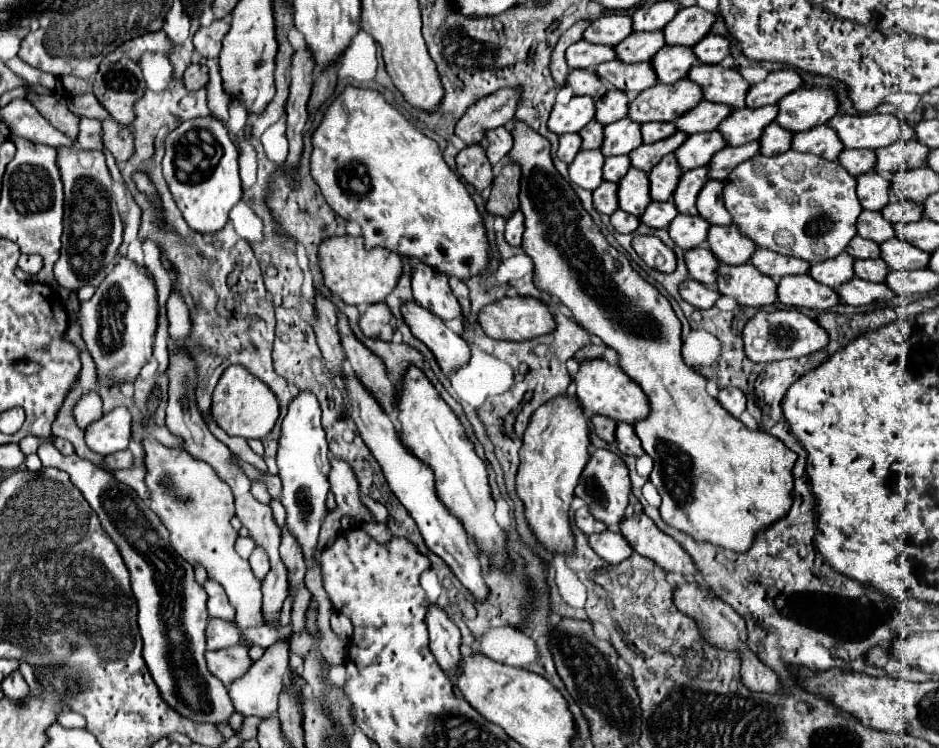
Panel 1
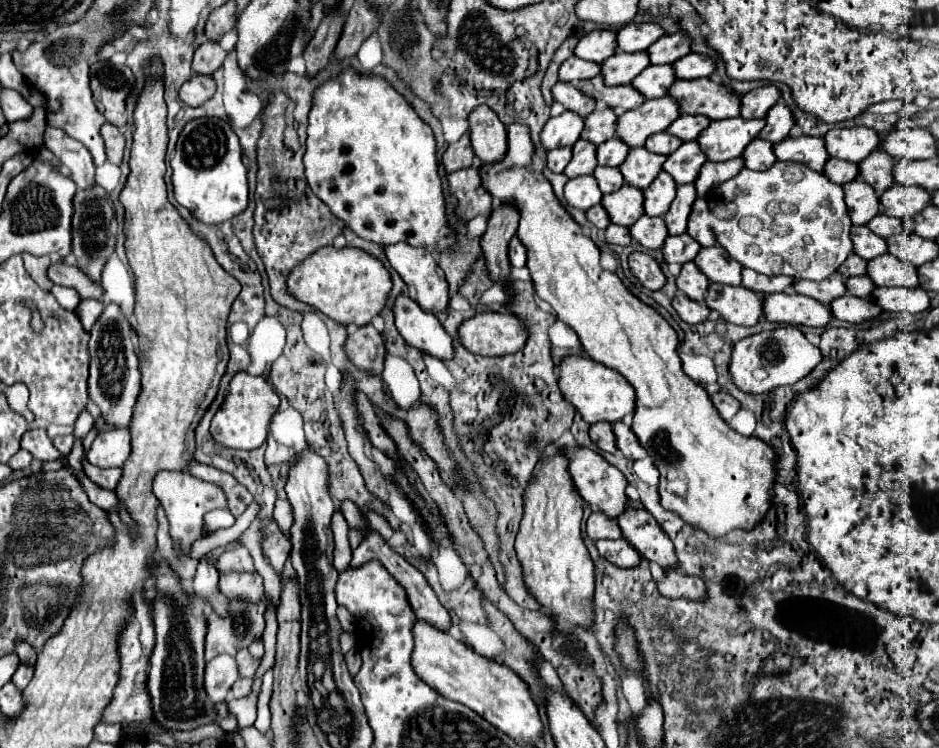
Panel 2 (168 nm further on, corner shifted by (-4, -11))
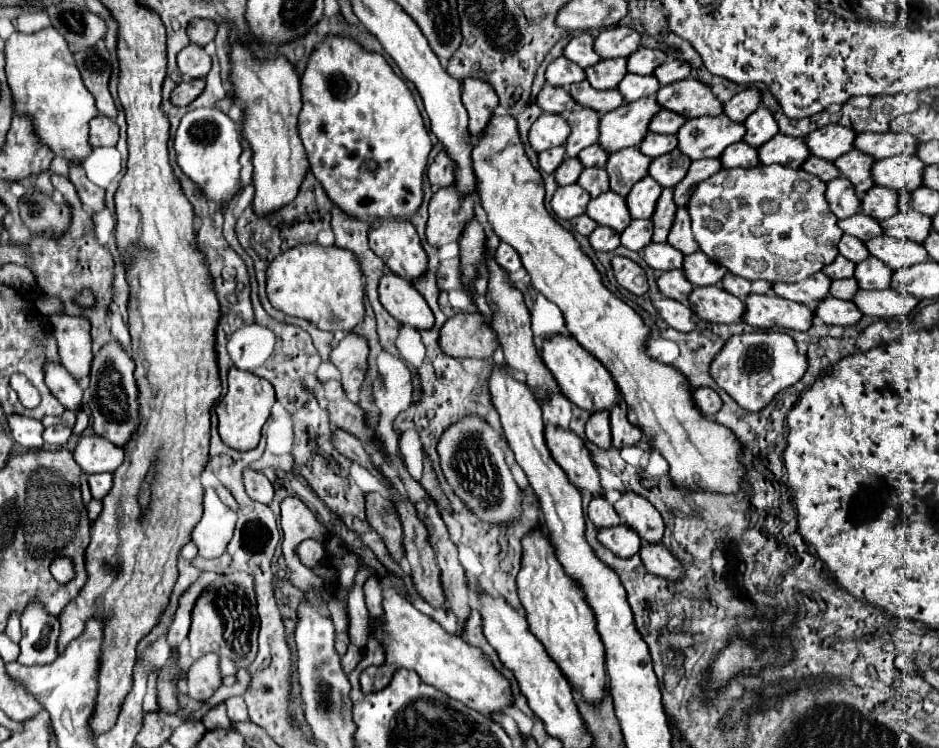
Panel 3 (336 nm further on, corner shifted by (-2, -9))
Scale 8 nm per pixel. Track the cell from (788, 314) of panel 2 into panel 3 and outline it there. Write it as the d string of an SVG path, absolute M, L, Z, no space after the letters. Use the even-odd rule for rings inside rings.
M751 294L745 298L743 320L761 330L777 326L805 332L813 324L813 312L803 304L783 300L775 294Z

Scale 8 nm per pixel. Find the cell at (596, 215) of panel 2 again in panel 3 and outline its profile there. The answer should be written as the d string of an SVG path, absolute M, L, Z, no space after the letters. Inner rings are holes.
M577 216L577 218L573 218L571 220L571 226L579 232L579 234L583 234L583 236L589 236L595 228L597 228L597 222L593 222L589 216Z

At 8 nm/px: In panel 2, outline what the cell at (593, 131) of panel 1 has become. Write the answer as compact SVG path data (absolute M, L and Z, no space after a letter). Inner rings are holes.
M577 140L577 144L573 146L573 158L565 168L565 174L569 178L581 176L581 174L593 174L593 170L597 168L595 150L597 150L595 144L589 144L587 140Z

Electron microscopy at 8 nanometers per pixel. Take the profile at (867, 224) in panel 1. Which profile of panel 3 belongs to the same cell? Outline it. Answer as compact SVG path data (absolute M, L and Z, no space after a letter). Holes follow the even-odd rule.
M843 234L841 242L839 242L839 254L845 256L847 260L855 262L855 264L869 258L869 250L865 248L865 244L859 238L853 238L853 236L847 236L847 234Z

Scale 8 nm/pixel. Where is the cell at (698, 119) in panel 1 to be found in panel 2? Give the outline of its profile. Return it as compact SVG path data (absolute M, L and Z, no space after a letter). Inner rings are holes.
M683 114L679 116L679 120L675 120L667 132L681 138L683 142L689 140L697 140L697 136L711 124L711 120L707 116L691 116L691 114Z

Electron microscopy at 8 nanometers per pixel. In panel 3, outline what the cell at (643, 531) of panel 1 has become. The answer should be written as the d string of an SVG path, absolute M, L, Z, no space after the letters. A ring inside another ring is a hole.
M625 490L615 502L615 510L621 516L621 522L633 528L643 540L661 542L665 530L663 518L647 498Z

